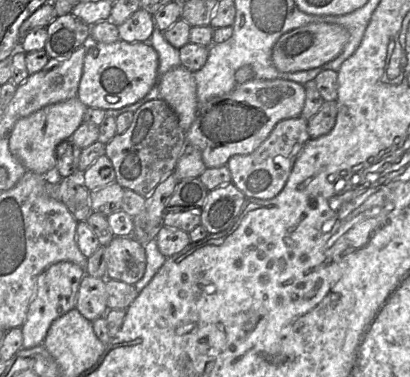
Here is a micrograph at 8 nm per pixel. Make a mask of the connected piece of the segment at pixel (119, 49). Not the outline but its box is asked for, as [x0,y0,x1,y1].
[77,39,158,110]

